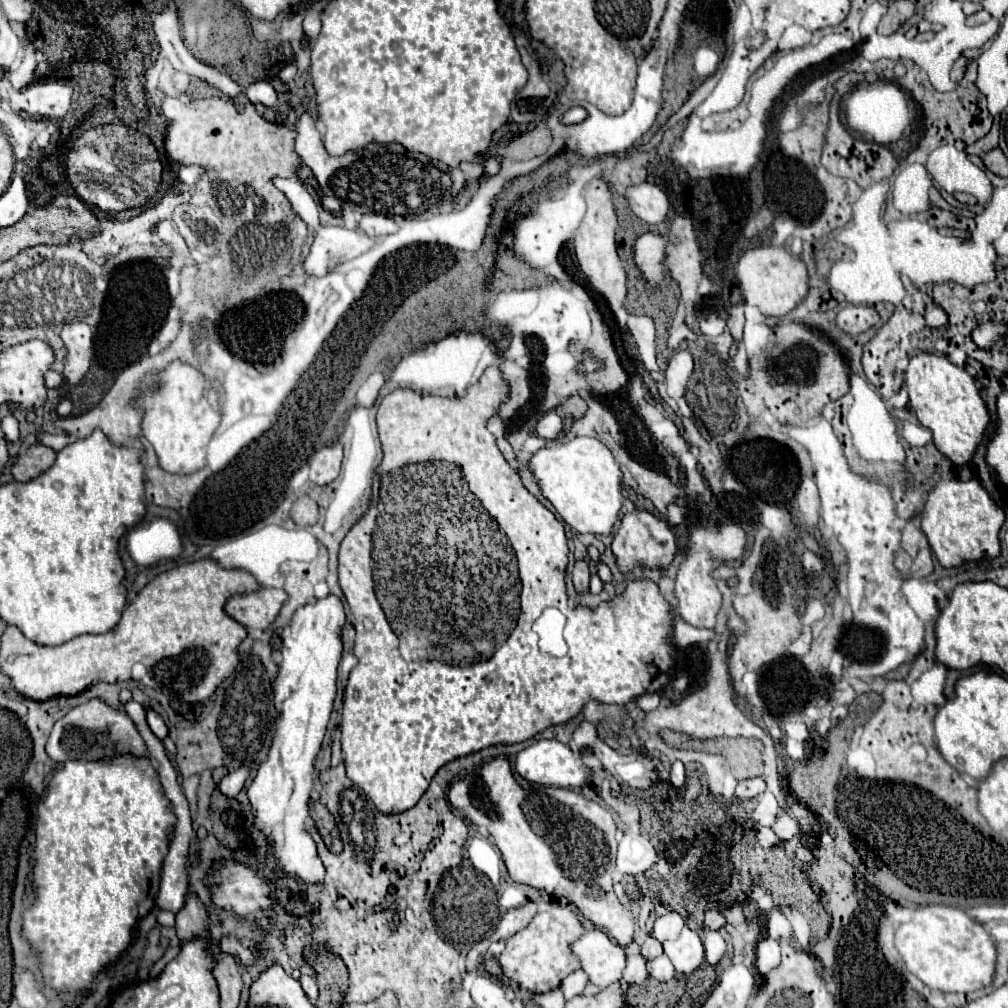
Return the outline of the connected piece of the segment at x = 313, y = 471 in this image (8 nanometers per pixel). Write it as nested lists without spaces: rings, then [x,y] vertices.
[[[338,441],[320,447],[310,457],[310,479],[318,485],[334,481],[340,473],[340,461],[342,461],[342,445]]]

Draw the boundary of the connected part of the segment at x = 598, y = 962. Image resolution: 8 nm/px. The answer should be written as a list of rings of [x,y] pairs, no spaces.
[[[586,931],[572,945],[572,951],[582,961],[582,969],[586,971],[590,983],[598,985],[600,989],[610,987],[622,979],[622,971],[626,967],[626,953],[604,931]]]

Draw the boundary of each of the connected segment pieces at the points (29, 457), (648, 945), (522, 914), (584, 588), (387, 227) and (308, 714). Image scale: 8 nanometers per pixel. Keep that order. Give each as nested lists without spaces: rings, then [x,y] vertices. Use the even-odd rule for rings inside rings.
[[[32,445],[24,455],[18,457],[18,461],[12,467],[12,475],[16,481],[32,481],[32,477],[38,477],[44,473],[44,469],[50,469],[56,461],[56,453],[46,445]]]
[[[648,937],[644,941],[644,945],[642,945],[642,955],[646,959],[654,959],[654,957],[662,955],[662,943],[658,939],[654,939],[654,937]]]
[[[528,903],[528,905],[524,905],[524,907],[510,909],[510,911],[502,917],[500,925],[496,927],[496,931],[494,931],[494,935],[488,939],[488,943],[490,943],[490,941],[498,941],[498,939],[508,939],[508,937],[512,937],[512,935],[518,933],[520,929],[524,929],[524,927],[532,921],[534,915],[536,915],[536,903]]]
[[[578,561],[576,567],[574,567],[574,587],[580,595],[588,593],[588,579],[590,579],[590,571],[588,571],[588,563],[586,561]]]
[[[364,215],[362,221],[360,221],[360,229],[366,235],[376,237],[376,235],[394,233],[396,231],[396,223],[390,217],[384,217],[384,215]]]
[[[326,595],[300,607],[282,637],[282,663],[274,685],[278,729],[268,759],[258,767],[258,773],[248,787],[248,799],[256,811],[254,827],[258,827],[258,831],[272,843],[270,851],[278,861],[274,881],[294,877],[310,885],[324,883],[324,865],[306,823],[310,821],[314,759],[320,751],[336,697],[336,669],[342,655],[340,633],[344,623],[346,613],[342,601],[336,595]]]

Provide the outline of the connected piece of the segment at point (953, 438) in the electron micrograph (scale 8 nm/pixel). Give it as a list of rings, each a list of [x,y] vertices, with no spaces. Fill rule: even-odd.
[[[936,353],[912,355],[904,377],[910,395],[910,407],[914,409],[918,421],[932,431],[938,451],[952,463],[966,465],[976,455],[976,449],[992,421],[986,401],[976,389],[976,381],[962,367],[956,367],[944,355]]]

